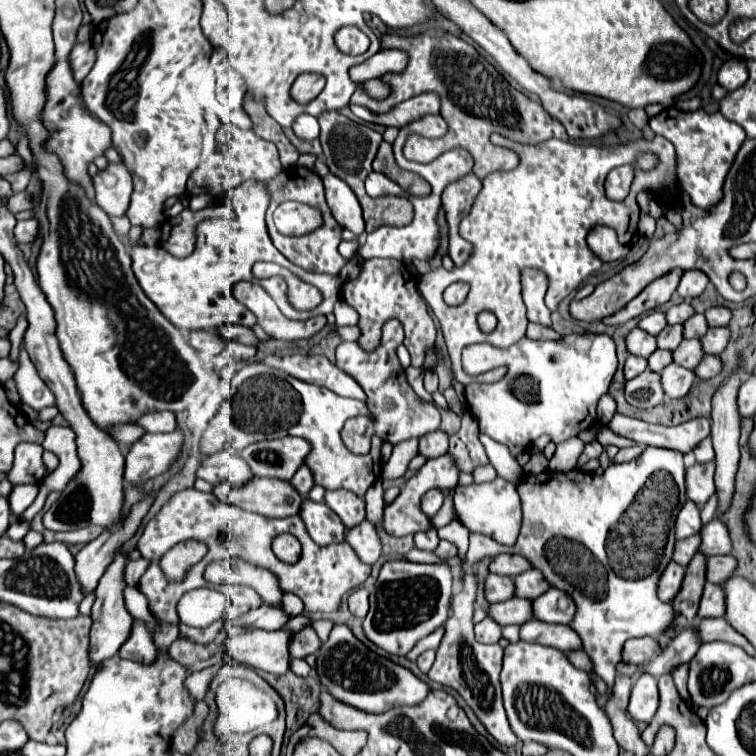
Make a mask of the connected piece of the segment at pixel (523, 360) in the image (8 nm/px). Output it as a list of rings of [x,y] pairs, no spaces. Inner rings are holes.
[[[569,334],[559,342],[523,336],[507,350],[489,344],[473,344],[463,350],[467,374],[477,376],[503,364],[509,368],[505,378],[495,384],[469,384],[465,396],[469,412],[479,422],[479,430],[509,446],[511,454],[517,456],[543,434],[549,434],[559,444],[595,424],[595,406],[613,380],[617,354],[607,334]]]

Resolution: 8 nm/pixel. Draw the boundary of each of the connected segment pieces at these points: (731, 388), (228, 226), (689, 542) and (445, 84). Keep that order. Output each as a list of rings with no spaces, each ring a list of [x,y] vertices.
[[[735,372],[723,386],[717,390],[717,396],[713,396],[713,428],[711,428],[711,438],[713,438],[713,448],[715,448],[715,494],[719,500],[715,516],[723,516],[731,508],[731,500],[735,494],[735,474],[739,468],[741,452],[739,452],[739,410],[737,410],[737,388],[741,384],[741,378],[745,378],[743,372]]]
[[[245,180],[231,192],[231,202],[235,208],[237,218],[209,219],[197,226],[197,246],[193,254],[185,258],[177,258],[169,254],[165,248],[149,248],[149,246],[131,246],[131,258],[133,258],[133,272],[137,276],[139,286],[147,294],[147,298],[161,310],[161,314],[179,330],[207,330],[217,332],[223,324],[249,324],[255,326],[257,318],[251,314],[247,306],[235,300],[233,288],[237,282],[253,282],[251,268],[255,262],[275,262],[279,266],[289,268],[293,274],[297,274],[301,280],[317,286],[323,294],[323,302],[309,310],[309,312],[297,312],[289,306],[285,300],[285,282],[279,278],[261,280],[259,284],[267,290],[267,294],[277,302],[281,310],[285,310],[285,316],[289,320],[307,320],[317,314],[329,314],[333,312],[333,304],[339,298],[341,290],[341,278],[333,280],[325,274],[307,272],[295,264],[291,264],[271,242],[265,226],[265,210],[269,206],[269,188],[265,182],[259,180]]]
[[[695,534],[695,536],[689,536],[685,540],[677,540],[675,544],[675,554],[673,554],[673,560],[681,566],[687,566],[691,562],[691,558],[695,556],[695,552],[699,550],[701,546],[701,534]]]
[[[429,30],[415,38],[399,38],[399,36],[383,36],[381,46],[385,48],[401,48],[409,54],[409,64],[399,74],[385,74],[383,82],[393,90],[385,100],[373,100],[361,86],[357,86],[355,94],[351,96],[351,104],[367,106],[373,112],[387,112],[395,104],[419,96],[423,92],[435,92],[441,96],[441,116],[449,124],[449,132],[445,134],[445,144],[449,148],[465,148],[475,158],[473,172],[479,180],[493,172],[495,164],[491,164],[491,142],[489,136],[499,132],[509,136],[521,144],[537,144],[549,138],[567,140],[565,128],[559,120],[551,118],[539,102],[527,98],[523,92],[509,86],[509,82],[491,66],[471,44],[463,42],[461,38],[441,32]]]

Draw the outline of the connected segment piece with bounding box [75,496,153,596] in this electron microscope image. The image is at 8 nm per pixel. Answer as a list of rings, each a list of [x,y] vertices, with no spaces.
[[[153,496],[143,500],[143,502],[139,502],[133,508],[133,512],[129,514],[129,518],[125,518],[121,522],[121,528],[113,526],[111,532],[101,532],[99,538],[89,542],[75,556],[75,574],[77,574],[77,580],[79,580],[81,590],[83,590],[85,596],[95,592],[97,582],[101,580],[105,568],[109,566],[109,562],[111,562],[113,554],[115,554],[115,548],[119,548],[119,542],[129,540],[135,534],[135,530],[139,528],[143,516],[147,514],[151,502],[153,502]]]

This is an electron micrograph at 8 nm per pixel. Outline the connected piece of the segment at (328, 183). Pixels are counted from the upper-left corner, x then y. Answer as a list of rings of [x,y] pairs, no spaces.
[[[327,174],[323,178],[325,182],[325,196],[327,204],[333,212],[333,218],[347,230],[351,230],[355,236],[361,236],[365,232],[365,222],[361,214],[361,206],[353,190],[335,174]]]

